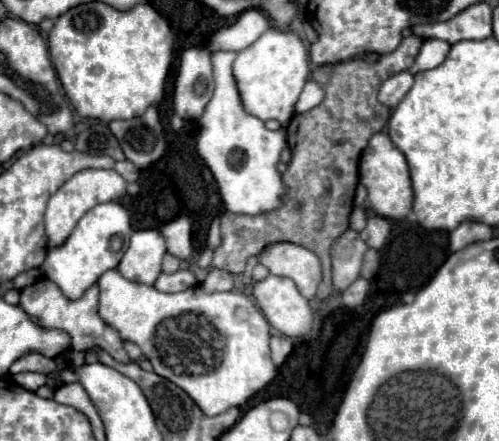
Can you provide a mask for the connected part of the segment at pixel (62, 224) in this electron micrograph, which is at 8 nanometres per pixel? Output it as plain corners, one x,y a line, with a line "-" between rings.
86,168
76,172
64,186
48,200
48,208
44,214
44,224
46,224
46,236
48,236
48,246
60,246
68,236
70,230
76,226
76,222
98,202
112,202
118,200
120,196
126,194
128,182
116,172
116,170
106,170
106,168

